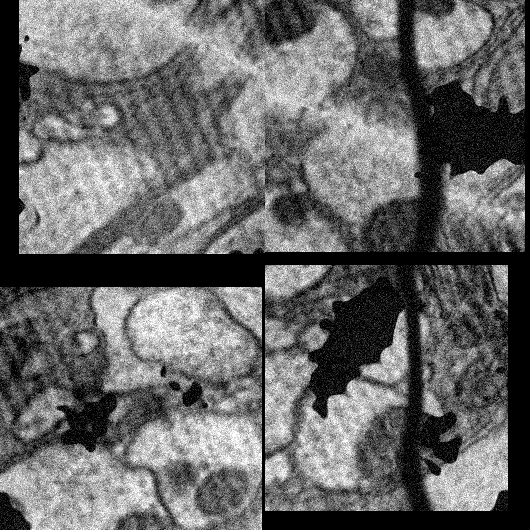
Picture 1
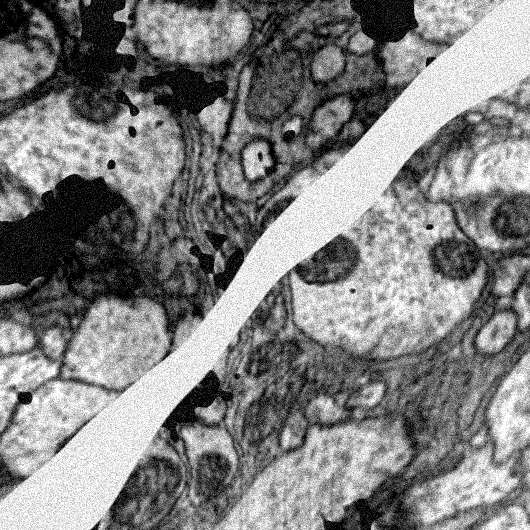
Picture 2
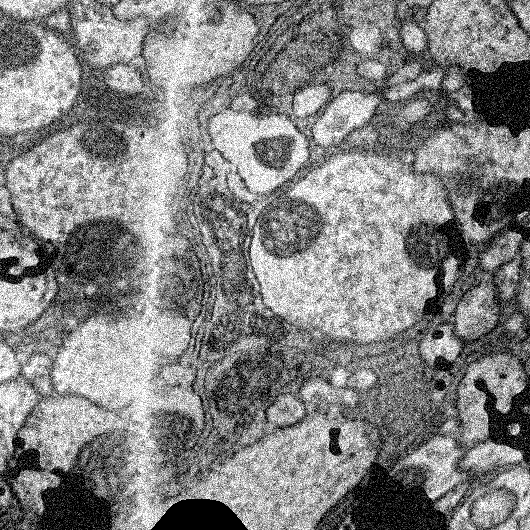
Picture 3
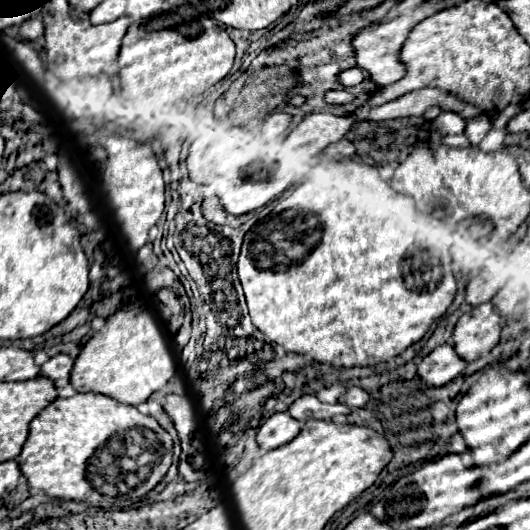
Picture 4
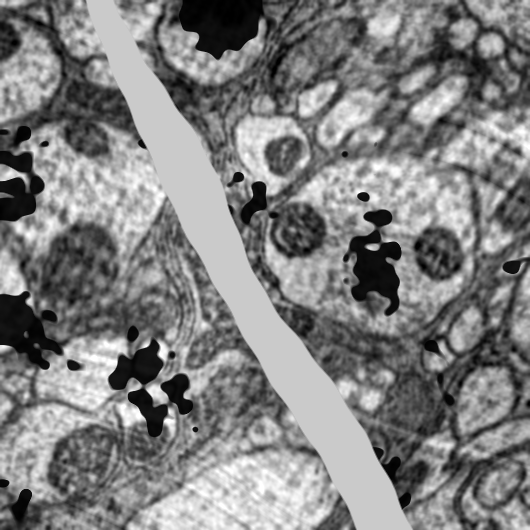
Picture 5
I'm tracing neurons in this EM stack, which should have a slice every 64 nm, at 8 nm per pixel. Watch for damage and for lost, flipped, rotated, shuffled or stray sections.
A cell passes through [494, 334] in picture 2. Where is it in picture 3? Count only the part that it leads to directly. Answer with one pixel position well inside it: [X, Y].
[439, 348]

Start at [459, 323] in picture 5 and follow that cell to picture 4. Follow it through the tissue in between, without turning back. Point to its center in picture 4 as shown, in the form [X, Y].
[478, 333]

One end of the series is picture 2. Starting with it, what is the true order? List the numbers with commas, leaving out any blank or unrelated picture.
2, 1, 4, 3, 5

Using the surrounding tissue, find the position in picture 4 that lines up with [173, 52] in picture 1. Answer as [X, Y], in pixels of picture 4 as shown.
[407, 343]

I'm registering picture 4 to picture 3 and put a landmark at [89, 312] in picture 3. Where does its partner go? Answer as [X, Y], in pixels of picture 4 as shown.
[115, 307]

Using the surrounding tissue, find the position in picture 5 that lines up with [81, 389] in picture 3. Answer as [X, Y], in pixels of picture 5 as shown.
[64, 398]

